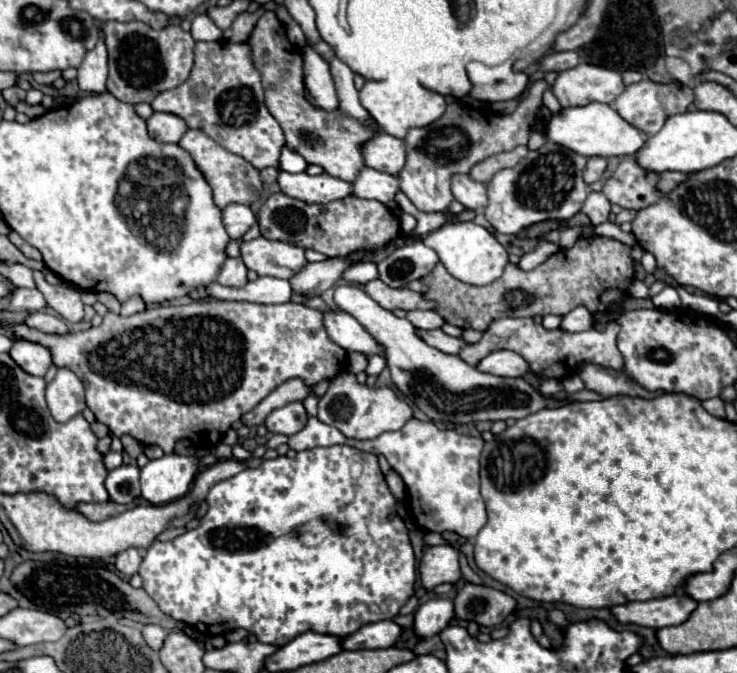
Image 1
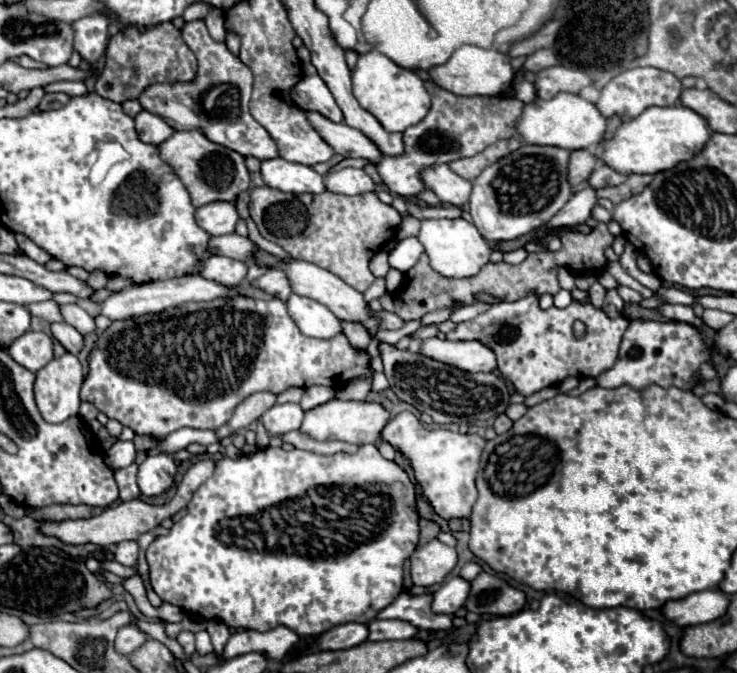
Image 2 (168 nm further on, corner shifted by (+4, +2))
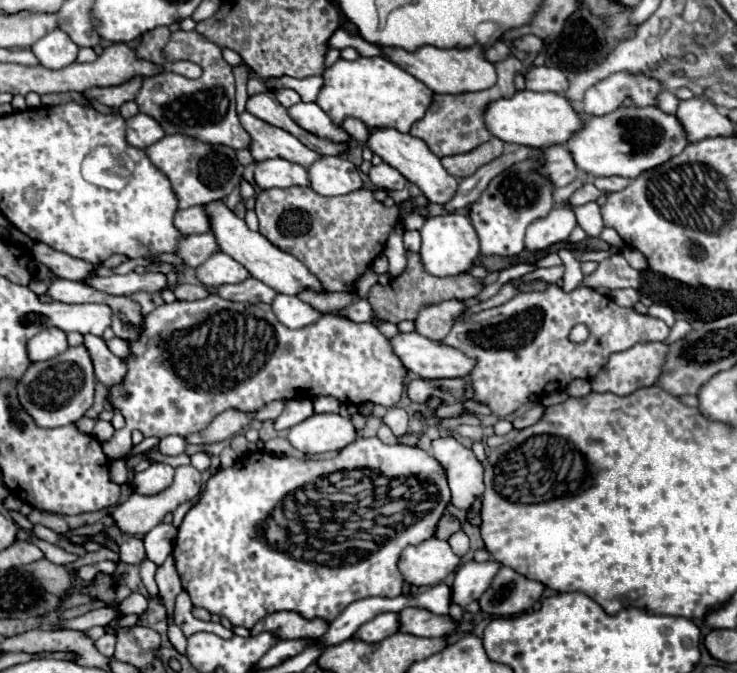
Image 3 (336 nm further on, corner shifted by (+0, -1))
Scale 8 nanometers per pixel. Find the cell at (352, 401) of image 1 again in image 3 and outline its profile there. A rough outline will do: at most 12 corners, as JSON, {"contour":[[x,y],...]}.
{"contour":[[312,415],[288,429],[302,453],[338,451],[358,437],[342,415]]}

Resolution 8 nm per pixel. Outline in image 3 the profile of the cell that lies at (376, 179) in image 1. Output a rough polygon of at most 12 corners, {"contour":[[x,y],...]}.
{"contour":[[320,157],[308,167],[310,187],[326,197],[362,189],[344,157]]}

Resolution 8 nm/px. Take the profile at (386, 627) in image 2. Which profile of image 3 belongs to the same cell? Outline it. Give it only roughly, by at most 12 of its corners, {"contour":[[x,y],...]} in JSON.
{"contour":[[418,607],[402,609],[400,631],[444,637],[458,629],[450,615]]}

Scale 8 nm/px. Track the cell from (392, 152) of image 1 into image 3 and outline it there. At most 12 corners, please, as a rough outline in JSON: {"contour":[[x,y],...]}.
{"contour":[[296,103],[288,115],[306,131],[350,143],[316,103]]}

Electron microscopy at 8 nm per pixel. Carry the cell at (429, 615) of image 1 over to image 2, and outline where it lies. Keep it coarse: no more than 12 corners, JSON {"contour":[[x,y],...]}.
{"contour":[[460,576],[432,596],[434,614],[454,614],[464,606],[470,582]]}

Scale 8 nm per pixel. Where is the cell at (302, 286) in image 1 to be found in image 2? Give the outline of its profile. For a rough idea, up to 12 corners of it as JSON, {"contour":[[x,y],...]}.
{"contour":[[270,268],[252,286],[288,300],[290,280],[284,270]]}

